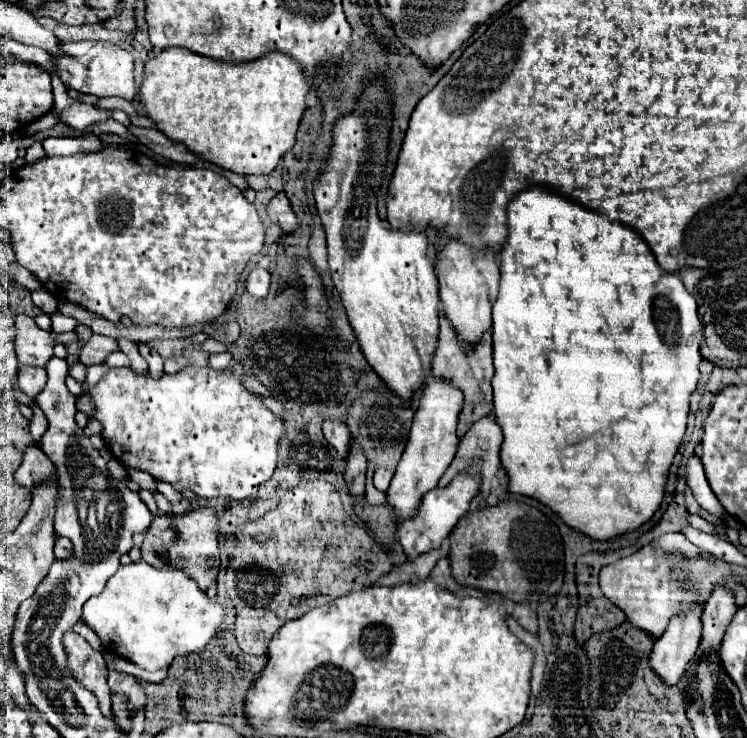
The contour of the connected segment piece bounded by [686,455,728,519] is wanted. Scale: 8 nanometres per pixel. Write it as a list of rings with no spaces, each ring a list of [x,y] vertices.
[[[696,455],[688,461],[688,467],[686,467],[686,469],[688,469],[688,485],[690,485],[696,501],[700,503],[700,507],[706,509],[708,513],[720,517],[720,519],[728,517],[726,509],[722,507],[722,503],[716,499],[714,491],[710,489],[708,479],[706,479],[704,469],[702,469],[702,463],[700,463],[700,459],[698,459]]]

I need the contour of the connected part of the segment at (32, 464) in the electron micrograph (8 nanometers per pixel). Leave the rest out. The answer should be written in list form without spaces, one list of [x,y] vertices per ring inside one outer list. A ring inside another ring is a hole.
[[[32,445],[24,453],[24,461],[16,471],[16,483],[26,487],[30,493],[38,483],[54,481],[56,479],[56,467],[52,461],[42,453],[38,445]]]

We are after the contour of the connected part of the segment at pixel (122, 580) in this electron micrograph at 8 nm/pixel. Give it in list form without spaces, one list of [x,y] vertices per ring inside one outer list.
[[[146,561],[122,565],[114,577],[108,579],[104,591],[84,603],[82,623],[88,625],[102,641],[102,647],[114,655],[120,655],[146,671],[158,671],[172,663],[178,655],[200,653],[206,649],[208,641],[216,635],[220,623],[224,619],[224,607],[218,605],[216,595],[210,595],[198,589],[196,581],[190,579],[184,571],[156,569]]]

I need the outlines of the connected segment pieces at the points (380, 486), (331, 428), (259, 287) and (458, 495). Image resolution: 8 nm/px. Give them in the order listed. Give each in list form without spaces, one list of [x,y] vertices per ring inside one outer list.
[[[380,467],[380,469],[376,469],[374,479],[372,479],[374,487],[376,487],[378,491],[386,491],[386,489],[388,489],[388,485],[390,485],[392,475],[394,475],[394,471],[390,471],[390,469],[382,469],[382,467]]]
[[[326,419],[326,421],[324,421],[324,437],[326,437],[326,441],[336,449],[338,459],[346,461],[346,457],[348,457],[348,453],[350,453],[350,445],[352,445],[348,427],[346,427],[344,423]]]
[[[254,267],[246,279],[246,291],[254,297],[266,297],[270,289],[270,271]]]
[[[458,475],[446,489],[432,489],[432,491],[428,491],[424,495],[416,517],[412,517],[412,519],[408,519],[408,521],[398,525],[398,537],[400,537],[404,553],[408,555],[410,561],[416,559],[418,555],[428,553],[432,549],[438,549],[442,545],[442,541],[456,527],[458,519],[468,513],[472,499],[478,495],[478,485],[480,485],[478,477]]]

